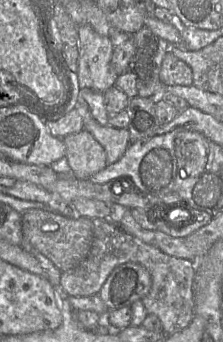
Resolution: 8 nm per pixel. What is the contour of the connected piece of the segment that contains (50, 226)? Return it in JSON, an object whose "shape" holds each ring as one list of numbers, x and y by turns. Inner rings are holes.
{"shape":[[29,209,21,216,23,238,48,258,61,272,79,266,89,255,93,242,93,219,66,217,42,209]]}

